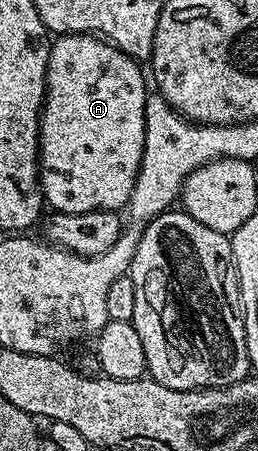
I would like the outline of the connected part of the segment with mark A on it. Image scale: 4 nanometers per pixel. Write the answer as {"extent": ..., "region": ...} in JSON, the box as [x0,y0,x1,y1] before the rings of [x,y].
{"extent":[39,33,149,213],"region":[[[64,33],[51,41],[49,63],[47,64],[47,94],[43,97],[43,111],[39,115],[39,183],[43,186],[43,200],[57,213],[92,213],[98,209],[119,211],[130,202],[135,193],[135,180],[141,167],[143,148],[145,147],[145,107],[149,90],[143,78],[144,66],[135,58],[122,53],[110,41],[104,41],[98,35],[90,33]]]}

